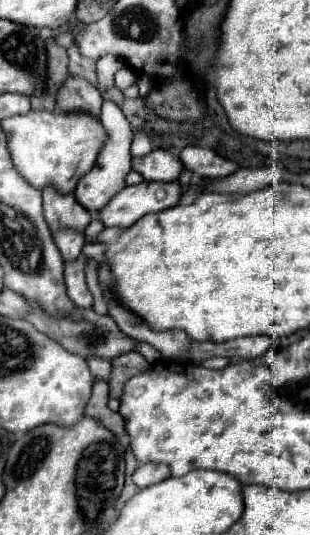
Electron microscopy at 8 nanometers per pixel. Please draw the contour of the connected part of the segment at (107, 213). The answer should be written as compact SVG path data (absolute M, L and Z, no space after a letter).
M139 182L137 186L125 186L119 190L105 208L97 212L97 218L109 228L129 228L145 214L161 212L175 206L181 198L179 182Z

